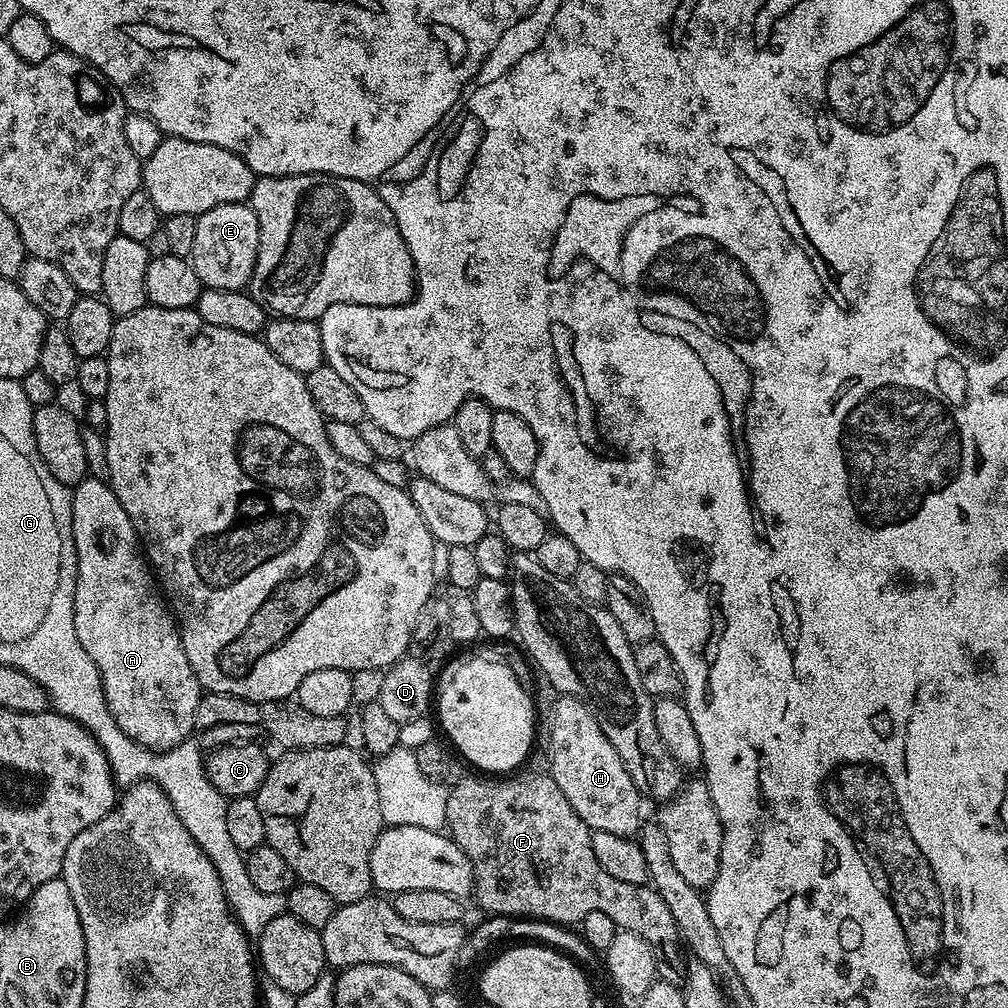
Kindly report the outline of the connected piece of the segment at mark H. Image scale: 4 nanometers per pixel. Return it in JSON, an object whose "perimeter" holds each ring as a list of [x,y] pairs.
{"perimeter":[[[561,695],[560,700],[552,704],[552,717],[548,720],[548,748],[552,751],[552,768],[550,774],[554,782],[558,782],[558,790],[566,794],[566,802],[574,806],[578,818],[586,822],[586,826],[593,832],[604,830],[606,834],[635,837],[640,831],[642,817],[640,817],[640,800],[642,793],[636,789],[634,778],[622,766],[622,758],[618,758],[618,750],[610,746],[610,738],[602,734],[602,726],[598,726],[598,718],[584,705],[581,700],[572,696]]]}

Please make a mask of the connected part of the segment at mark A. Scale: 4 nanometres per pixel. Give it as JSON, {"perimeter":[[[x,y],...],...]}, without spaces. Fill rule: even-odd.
{"perimeter":[[[86,478],[80,484],[71,489],[72,497],[72,533],[74,534],[74,546],[76,547],[76,585],[74,586],[74,634],[78,634],[78,642],[82,642],[82,650],[90,654],[90,662],[98,666],[98,674],[102,678],[102,690],[108,703],[110,714],[114,722],[132,740],[137,740],[142,747],[153,750],[167,750],[185,743],[193,735],[194,710],[198,706],[202,689],[194,670],[190,666],[190,658],[186,658],[186,650],[180,641],[180,630],[162,595],[158,581],[138,543],[138,537],[126,510],[122,510],[122,502],[114,494],[112,485],[107,480]]]}

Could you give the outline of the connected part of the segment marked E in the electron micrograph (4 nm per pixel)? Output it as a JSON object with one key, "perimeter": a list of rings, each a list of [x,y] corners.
{"perimeter":[[[247,203],[214,206],[196,217],[196,225],[198,230],[194,234],[194,250],[190,259],[201,285],[204,288],[235,292],[247,289],[252,278],[254,262],[258,258],[258,218],[254,218],[254,210],[251,206]]]}

